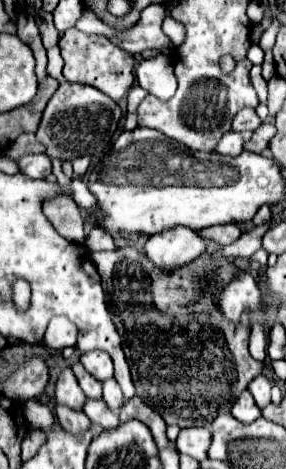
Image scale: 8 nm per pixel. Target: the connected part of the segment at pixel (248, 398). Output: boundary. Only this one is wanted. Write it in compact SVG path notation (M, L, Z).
M245 390L245 392L241 392L241 396L235 400L235 404L233 404L233 408L231 408L231 414L233 414L239 422L247 424L247 422L257 420L257 418L261 416L261 410L257 408L251 392Z

